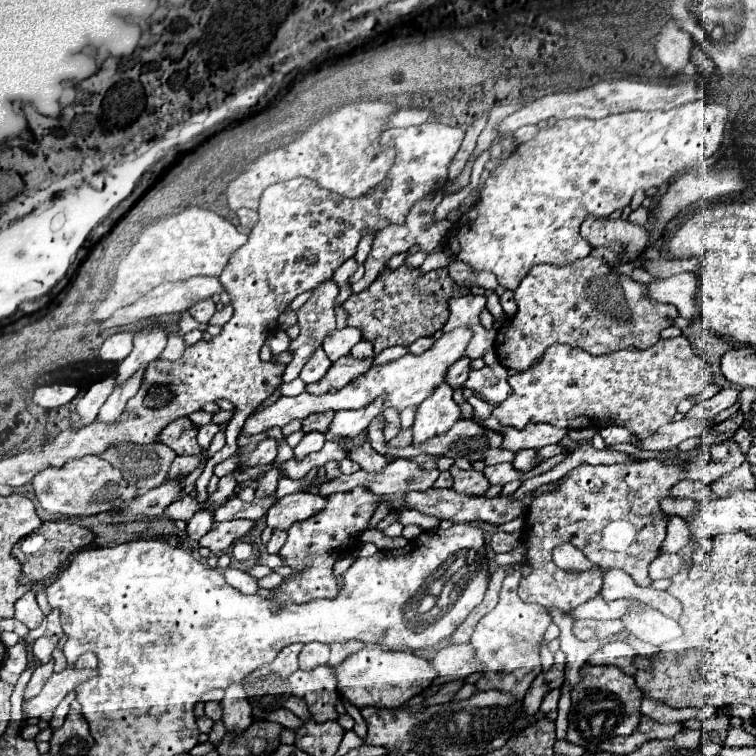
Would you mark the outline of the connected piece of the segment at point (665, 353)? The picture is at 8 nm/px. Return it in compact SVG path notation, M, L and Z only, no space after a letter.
M684 336L664 340L660 338L654 346L646 350L636 348L624 348L618 352L610 352L604 356L592 356L584 350L576 350L564 344L550 346L542 360L526 372L514 374L508 378L512 386L512 396L498 404L492 412L492 416L502 426L512 426L518 430L524 430L528 424L536 422L548 422L554 426L566 426L566 428L604 428L604 426L622 426L628 428L636 438L644 440L664 424L670 424L676 416L678 404L704 390L704 386L712 384L712 372L704 366L702 358L698 358L692 352L690 342Z

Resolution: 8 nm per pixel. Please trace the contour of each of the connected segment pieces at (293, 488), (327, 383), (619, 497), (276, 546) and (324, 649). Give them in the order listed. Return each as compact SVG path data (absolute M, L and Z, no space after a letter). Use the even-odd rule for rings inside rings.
M313 468L306 476L299 480L292 480L290 478L281 478L278 481L276 489L276 497L278 499L295 492L305 490L318 473L318 468Z
M344 356L338 362L332 364L332 368L328 370L328 374L320 380L314 382L312 386L306 386L306 390L310 394L326 394L328 390L334 388L344 388L348 382L352 382L354 378L358 378L360 374L364 374L370 366L372 366L374 358L354 358L354 356Z
M702 444L694 456L694 464L692 464L692 458L688 458L688 462L646 460L646 462L612 464L612 466L580 464L578 468L570 470L562 478L562 482L558 484L556 490L536 494L524 516L526 526L522 530L522 544L526 546L526 564L532 566L532 572L520 580L520 586L518 586L520 598L524 602L536 602L536 604L544 606L546 610L558 608L564 614L568 614L568 610L574 610L576 606L580 606L586 600L600 594L604 572L608 572L612 568L620 568L626 574L630 574L638 586L644 586L644 582L650 584L648 566L660 554L660 546L666 538L666 524L668 524L668 516L662 512L660 500L668 498L668 496L672 498L670 490L674 488L674 484L678 484L680 480L692 480L694 474L700 468L704 468L710 460L712 460L710 446ZM564 542L570 542L578 550L582 550L584 556L594 564L594 568L580 572L580 574L570 574L570 572L560 570L552 560L552 550Z
M274 530L274 534L272 534L270 542L266 544L268 554L276 554L276 552L284 546L284 542L286 542L286 532L284 532L284 530Z
M322 642L306 644L298 656L302 670L312 670L320 664L328 664L328 658L330 658L330 646Z

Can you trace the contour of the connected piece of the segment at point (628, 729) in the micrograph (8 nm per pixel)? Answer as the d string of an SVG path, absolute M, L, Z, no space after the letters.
M586 664L580 670L580 686L572 692L572 708L568 714L568 742L582 746L586 752L598 752L604 740L614 736L630 736L638 728L642 692L632 676L626 676L616 666Z

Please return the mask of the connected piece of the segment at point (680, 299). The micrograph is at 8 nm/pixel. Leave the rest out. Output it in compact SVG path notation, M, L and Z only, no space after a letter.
M678 274L666 280L656 280L648 286L648 294L654 300L660 300L664 304L674 304L682 318L696 318L700 314L696 304L698 294L698 278L696 274Z

